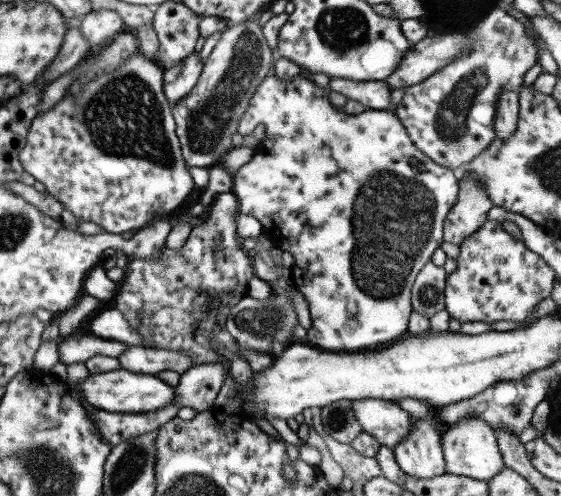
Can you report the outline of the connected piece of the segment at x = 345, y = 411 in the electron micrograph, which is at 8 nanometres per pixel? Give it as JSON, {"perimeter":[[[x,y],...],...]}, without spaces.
{"perimeter":[[[342,399],[321,408],[324,431],[338,441],[351,444],[363,432],[363,427],[355,420],[352,400]]]}

